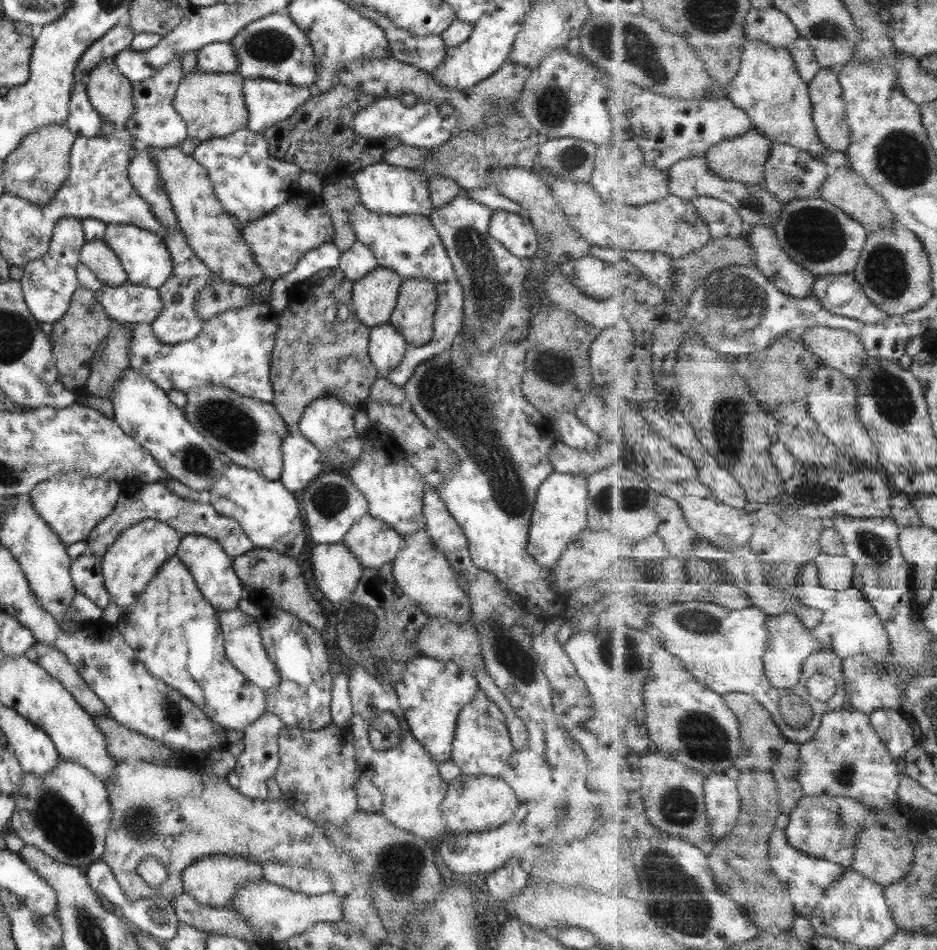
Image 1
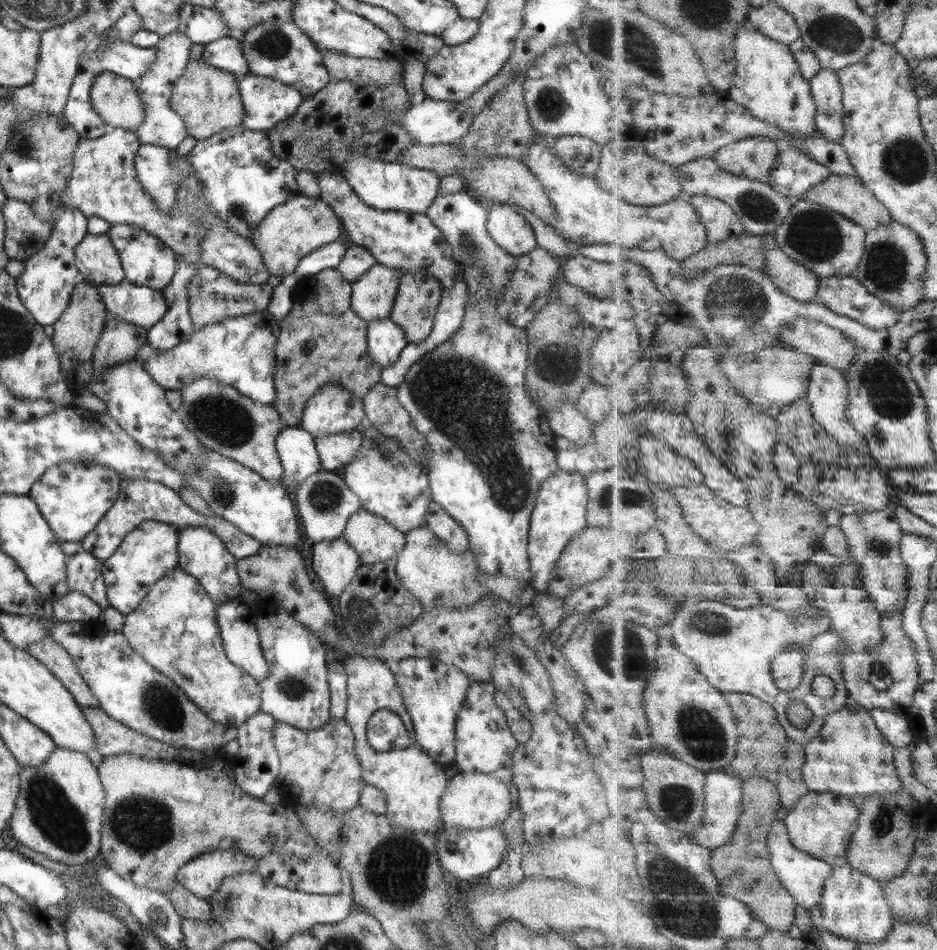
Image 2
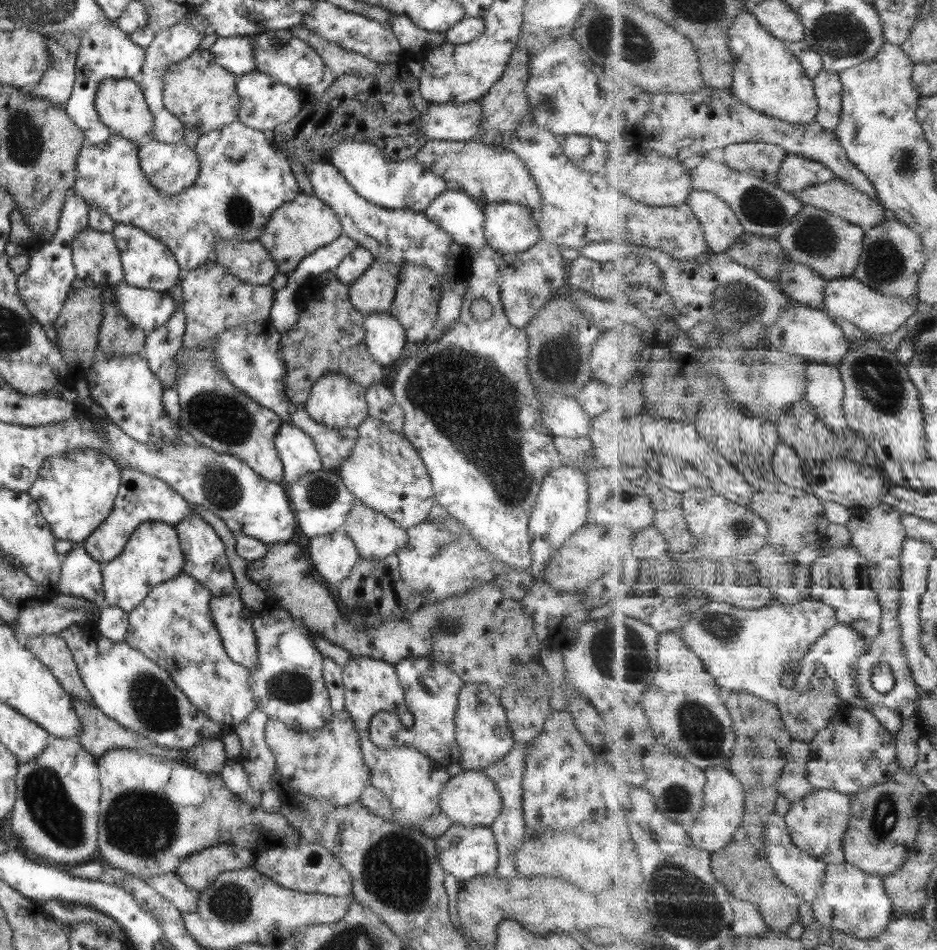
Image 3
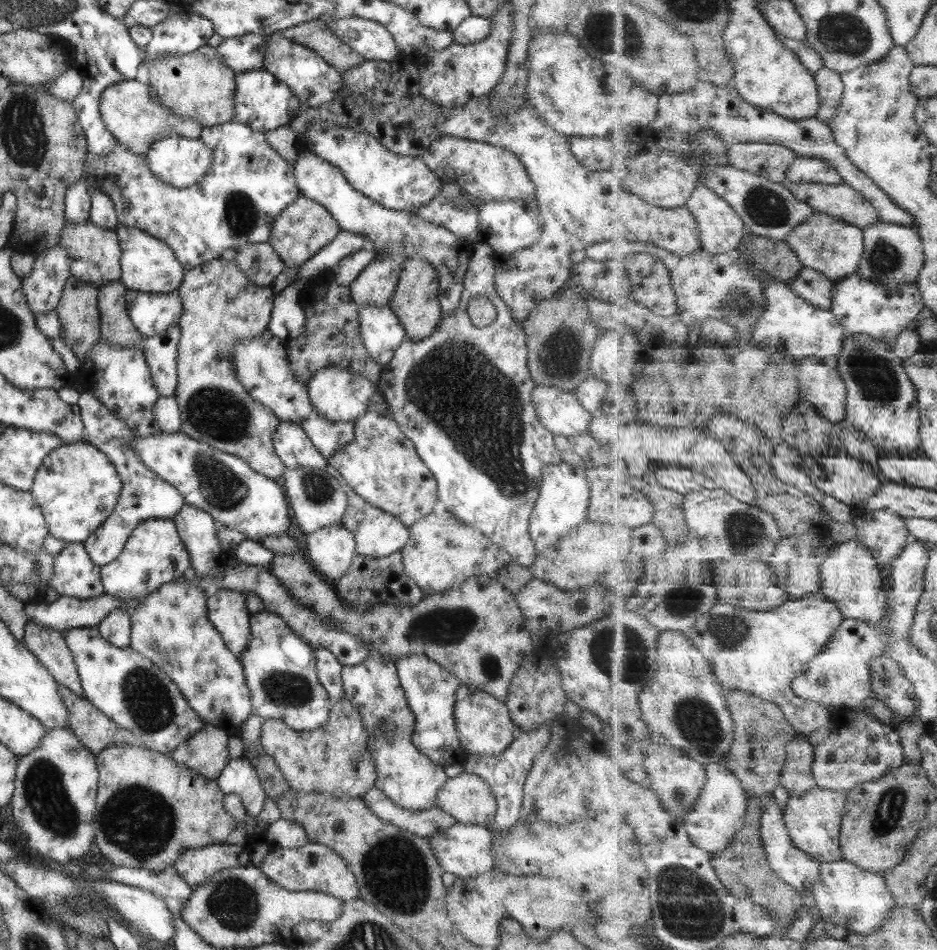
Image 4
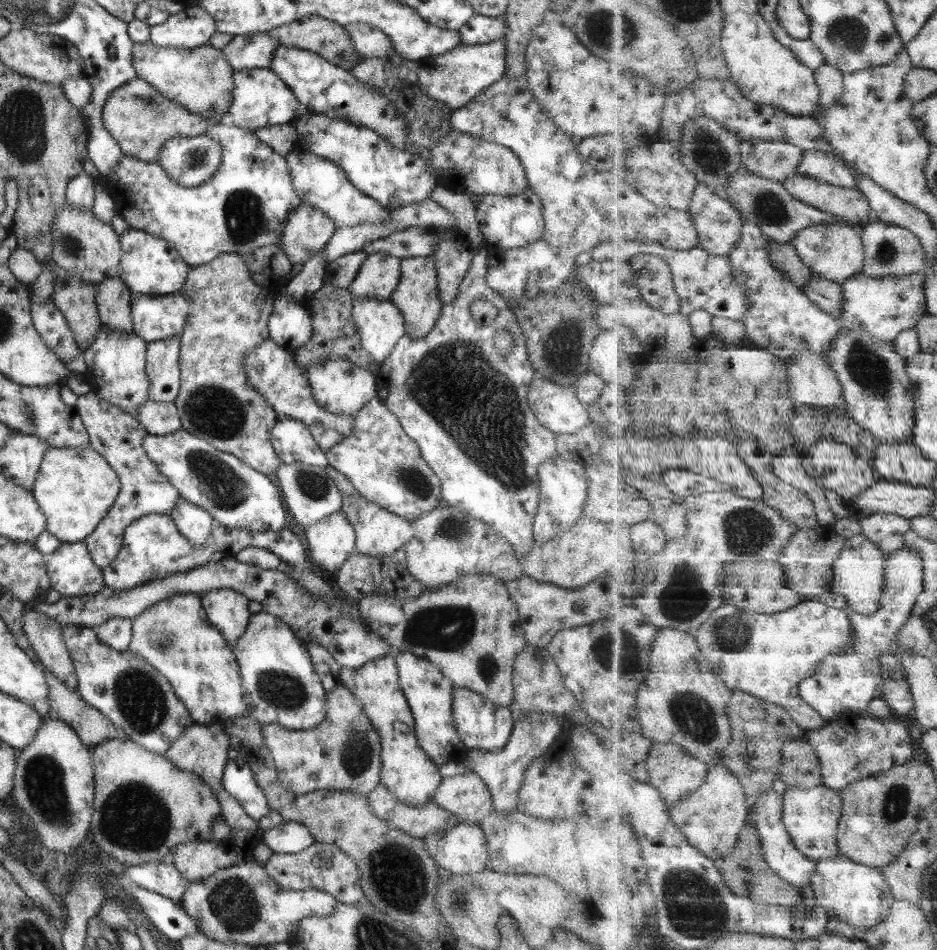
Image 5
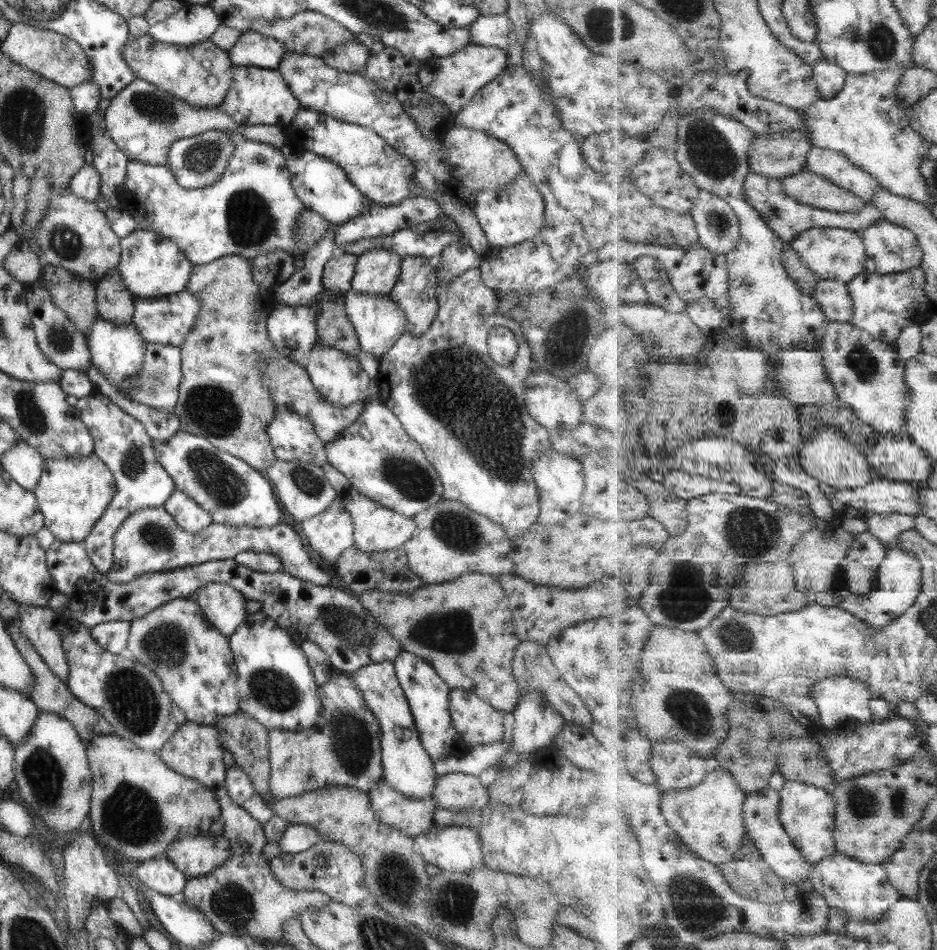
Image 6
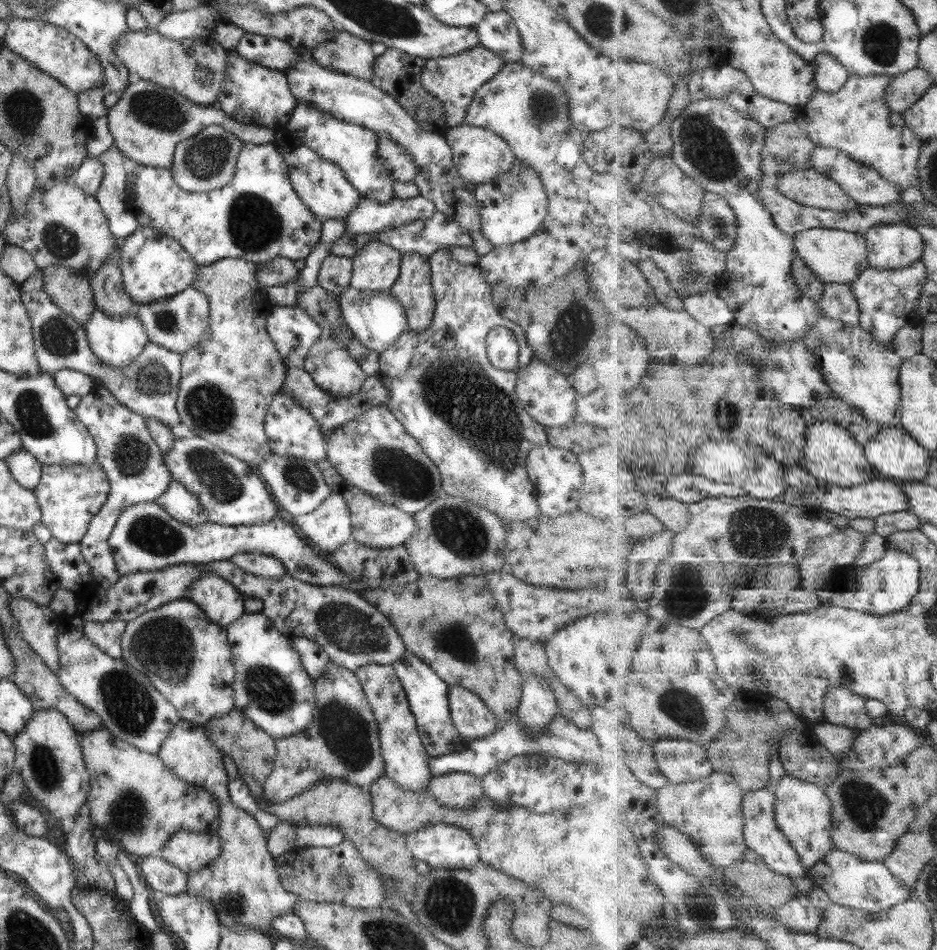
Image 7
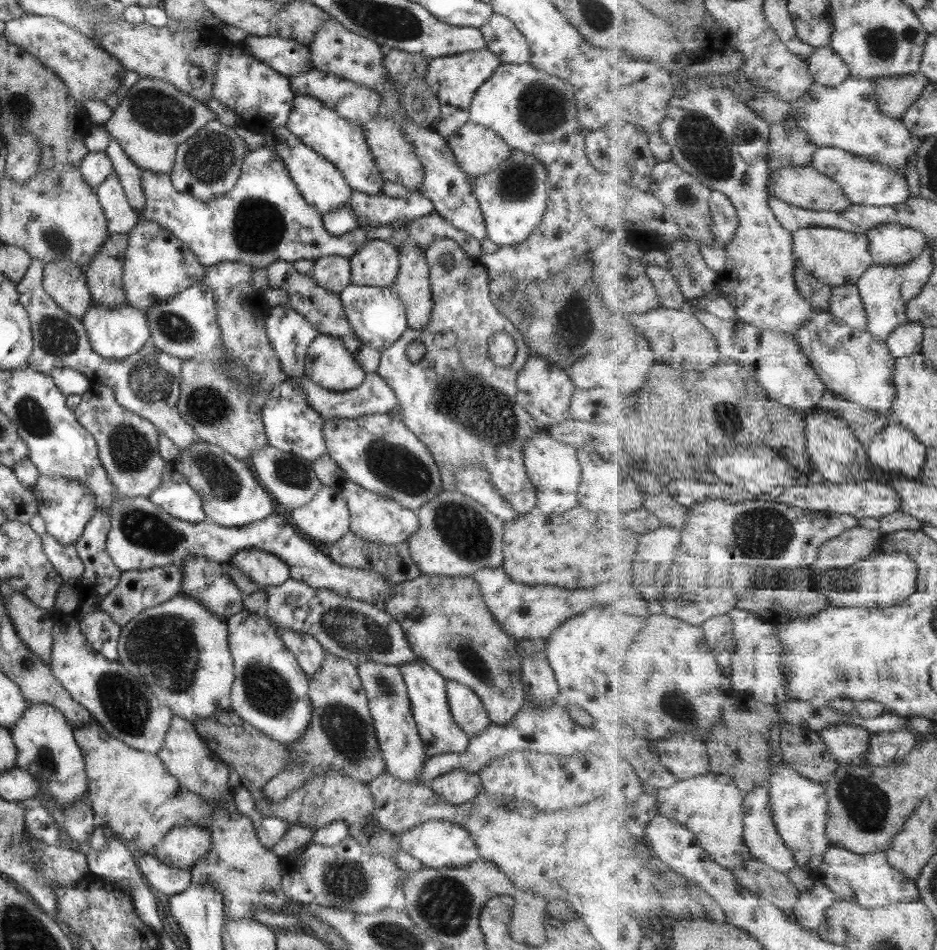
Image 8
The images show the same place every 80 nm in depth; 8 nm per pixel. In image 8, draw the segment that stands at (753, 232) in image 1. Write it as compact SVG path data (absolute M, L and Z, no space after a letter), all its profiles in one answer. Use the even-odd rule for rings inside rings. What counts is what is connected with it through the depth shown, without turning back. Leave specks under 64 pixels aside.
M857 285L832 287L830 312L848 326L867 332L869 317Z

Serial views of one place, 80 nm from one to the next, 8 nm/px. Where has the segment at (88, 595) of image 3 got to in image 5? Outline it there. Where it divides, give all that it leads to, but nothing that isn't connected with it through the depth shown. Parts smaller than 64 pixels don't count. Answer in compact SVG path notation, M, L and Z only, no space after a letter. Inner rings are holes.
M83 542L59 544L45 564L49 587L61 597L95 595L103 587L101 569L94 566Z

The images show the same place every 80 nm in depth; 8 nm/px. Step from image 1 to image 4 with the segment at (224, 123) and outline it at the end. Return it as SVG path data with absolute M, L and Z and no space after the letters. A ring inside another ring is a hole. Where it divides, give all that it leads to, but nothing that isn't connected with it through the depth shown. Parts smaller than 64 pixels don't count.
M204 45L188 54L157 55L141 64L147 69L148 86L156 93L158 102L175 117L196 121L202 129L233 119L235 74L223 65L215 48Z

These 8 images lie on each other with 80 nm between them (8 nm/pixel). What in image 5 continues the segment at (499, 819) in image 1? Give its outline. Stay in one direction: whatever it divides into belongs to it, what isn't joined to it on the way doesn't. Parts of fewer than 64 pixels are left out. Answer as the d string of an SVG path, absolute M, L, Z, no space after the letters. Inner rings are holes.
M469 772L442 778L432 800L442 810L454 814L459 823L473 828L491 813L492 798L487 787Z

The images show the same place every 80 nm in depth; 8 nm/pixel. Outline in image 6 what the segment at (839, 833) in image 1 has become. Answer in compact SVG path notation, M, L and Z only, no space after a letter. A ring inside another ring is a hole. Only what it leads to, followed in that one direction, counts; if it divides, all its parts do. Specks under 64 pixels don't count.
M795 780L785 781L780 792L782 798L780 818L796 847L812 865L838 852L834 839L836 807L834 795L823 787Z

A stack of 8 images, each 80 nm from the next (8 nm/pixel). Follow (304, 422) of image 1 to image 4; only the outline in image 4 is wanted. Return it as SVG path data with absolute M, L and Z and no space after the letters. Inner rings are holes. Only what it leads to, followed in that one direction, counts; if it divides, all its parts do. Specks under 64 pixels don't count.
M324 366L312 374L306 385L307 396L315 412L331 422L354 423L366 413L369 397L376 390L364 376L359 376L347 368L339 366Z

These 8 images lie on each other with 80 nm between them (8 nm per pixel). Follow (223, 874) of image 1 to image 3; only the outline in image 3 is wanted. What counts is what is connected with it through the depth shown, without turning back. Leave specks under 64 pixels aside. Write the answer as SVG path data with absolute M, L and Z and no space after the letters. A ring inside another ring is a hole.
M217 845L193 853L179 862L174 874L189 889L207 890L222 872L241 870L254 865L255 854L233 845Z

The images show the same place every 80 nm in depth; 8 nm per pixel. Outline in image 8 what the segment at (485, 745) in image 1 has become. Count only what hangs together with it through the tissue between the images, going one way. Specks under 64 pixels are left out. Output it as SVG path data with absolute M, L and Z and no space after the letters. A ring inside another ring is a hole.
M446 680L445 692L452 719L465 734L477 735L490 725L484 706L472 690L454 680Z

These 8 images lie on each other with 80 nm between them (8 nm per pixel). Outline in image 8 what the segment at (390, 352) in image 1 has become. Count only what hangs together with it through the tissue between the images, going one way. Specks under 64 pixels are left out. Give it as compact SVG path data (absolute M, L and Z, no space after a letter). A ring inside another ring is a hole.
M349 283L338 293L347 323L354 331L354 336L365 346L382 351L393 344L401 333L408 331L404 306L390 287L357 286Z

